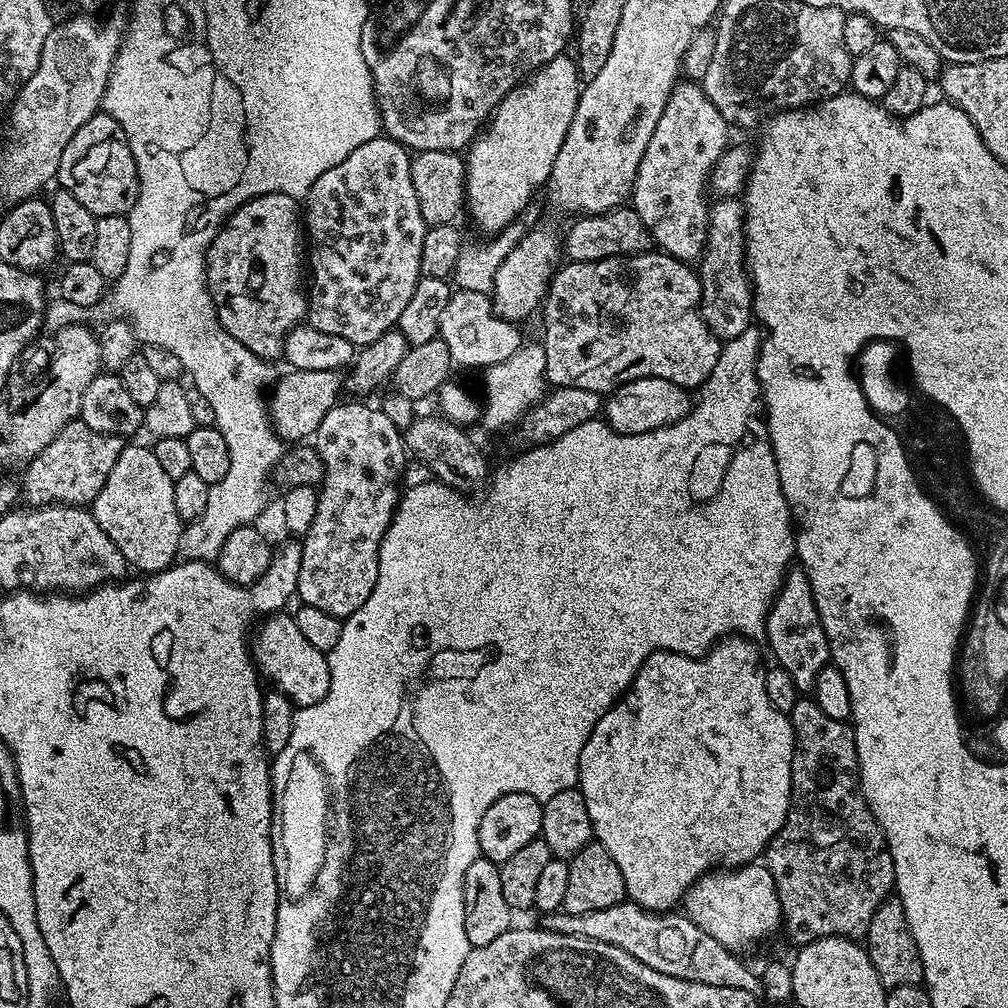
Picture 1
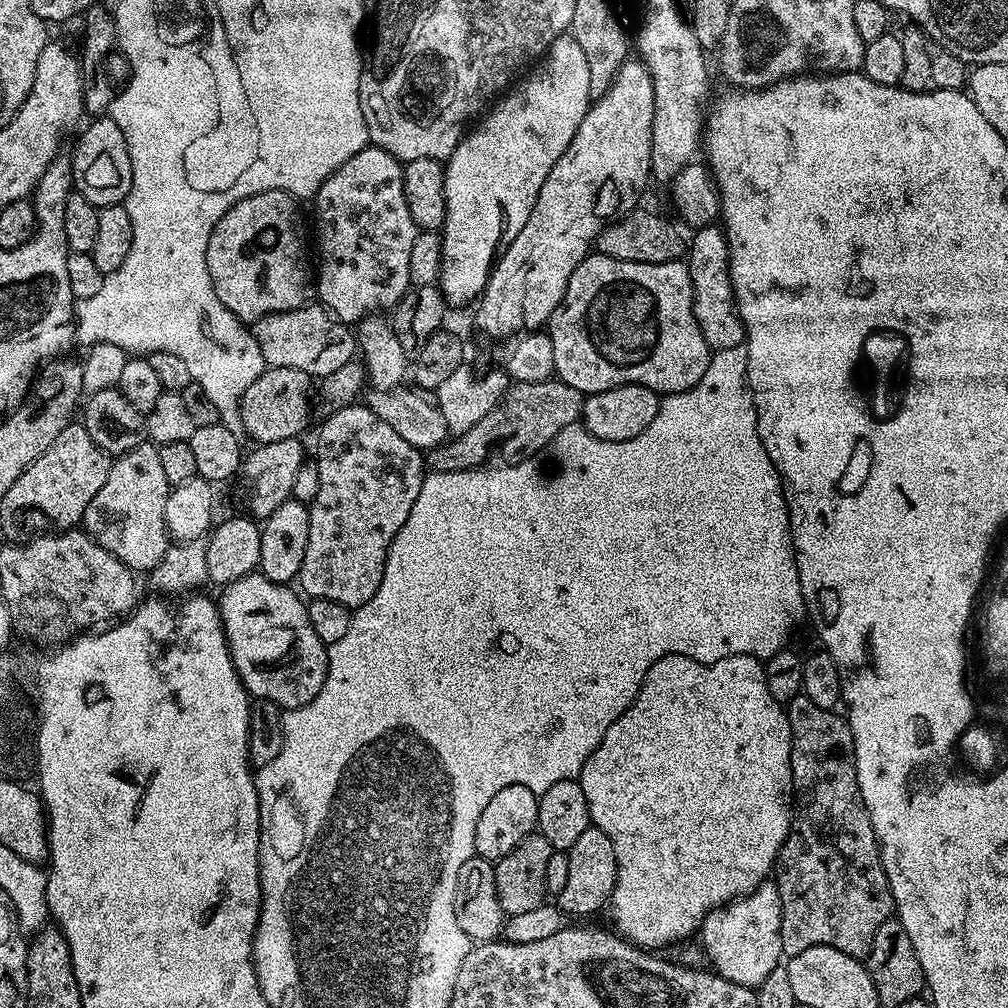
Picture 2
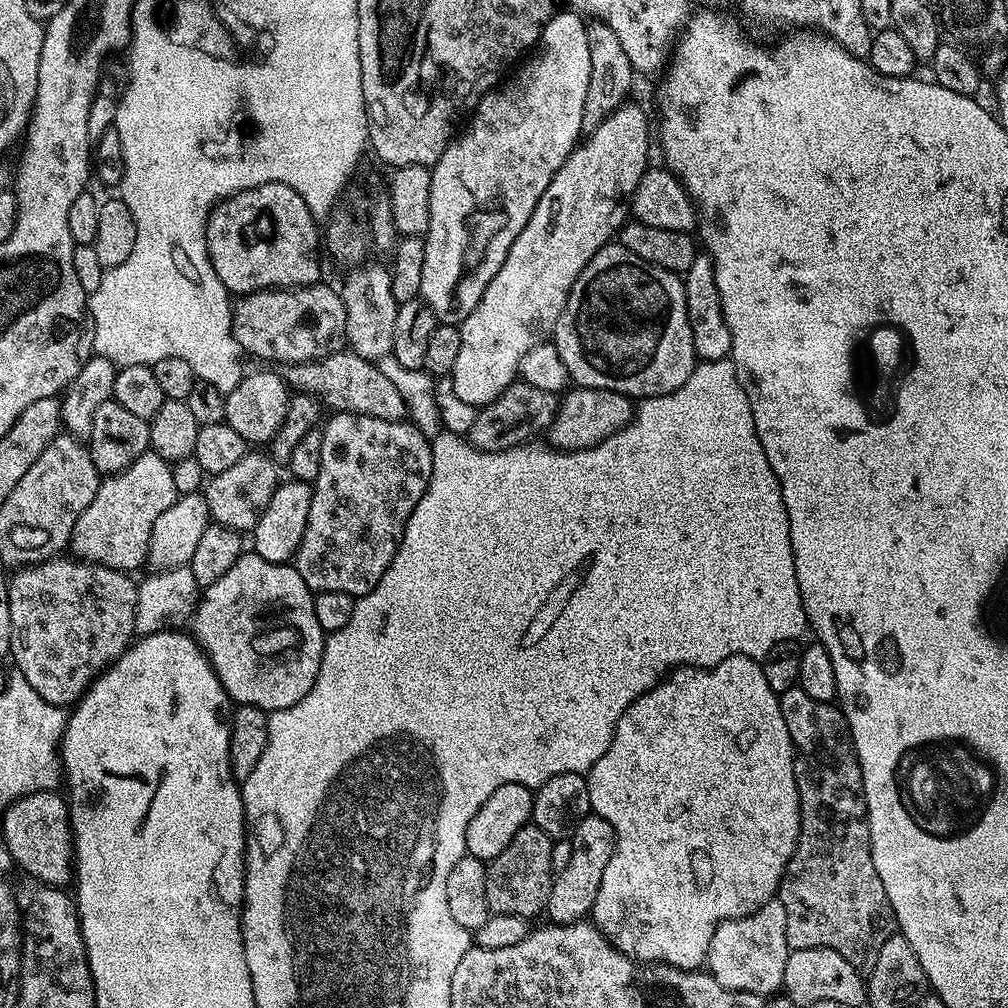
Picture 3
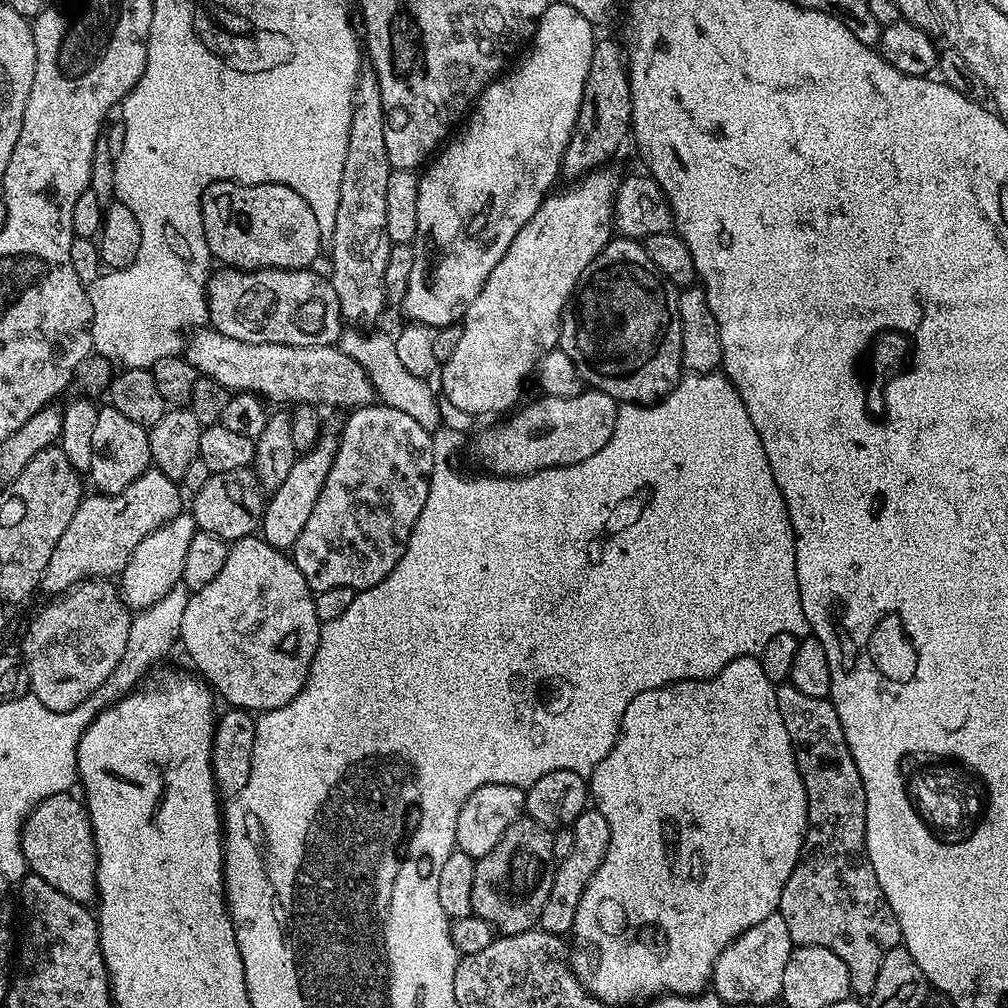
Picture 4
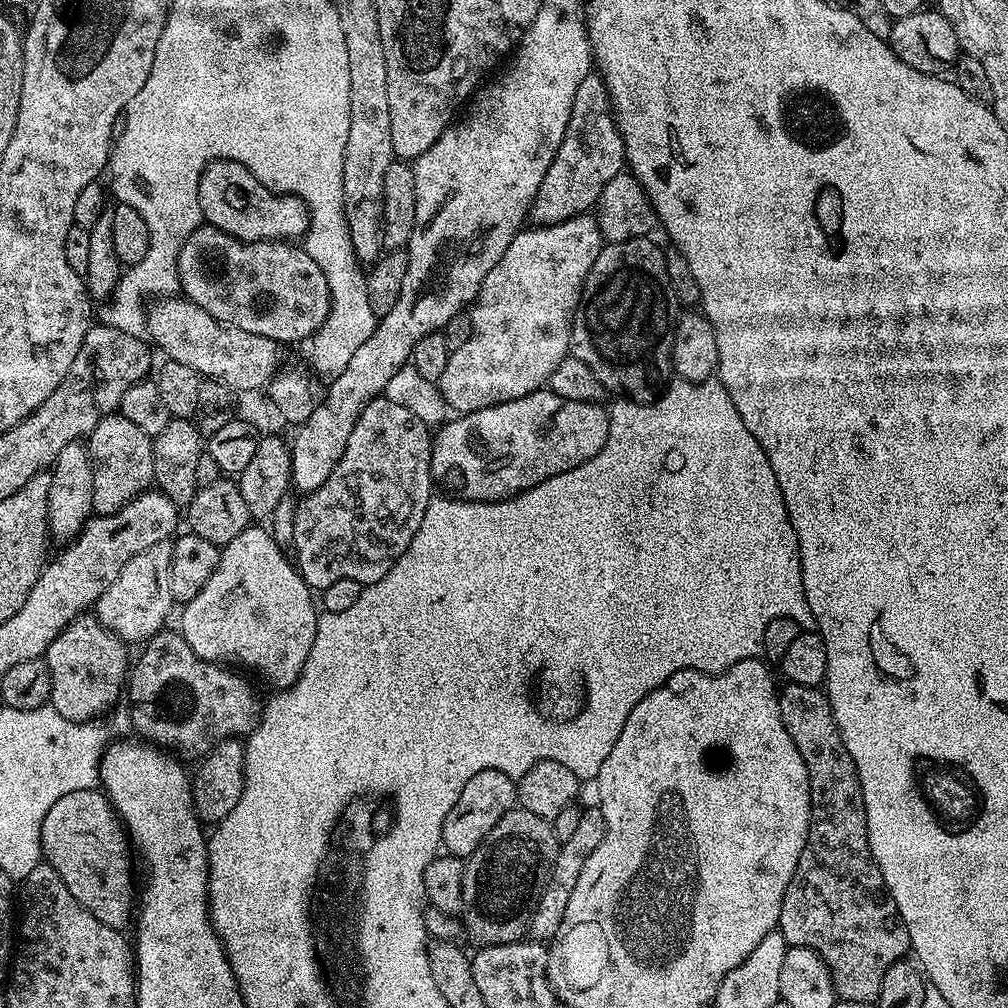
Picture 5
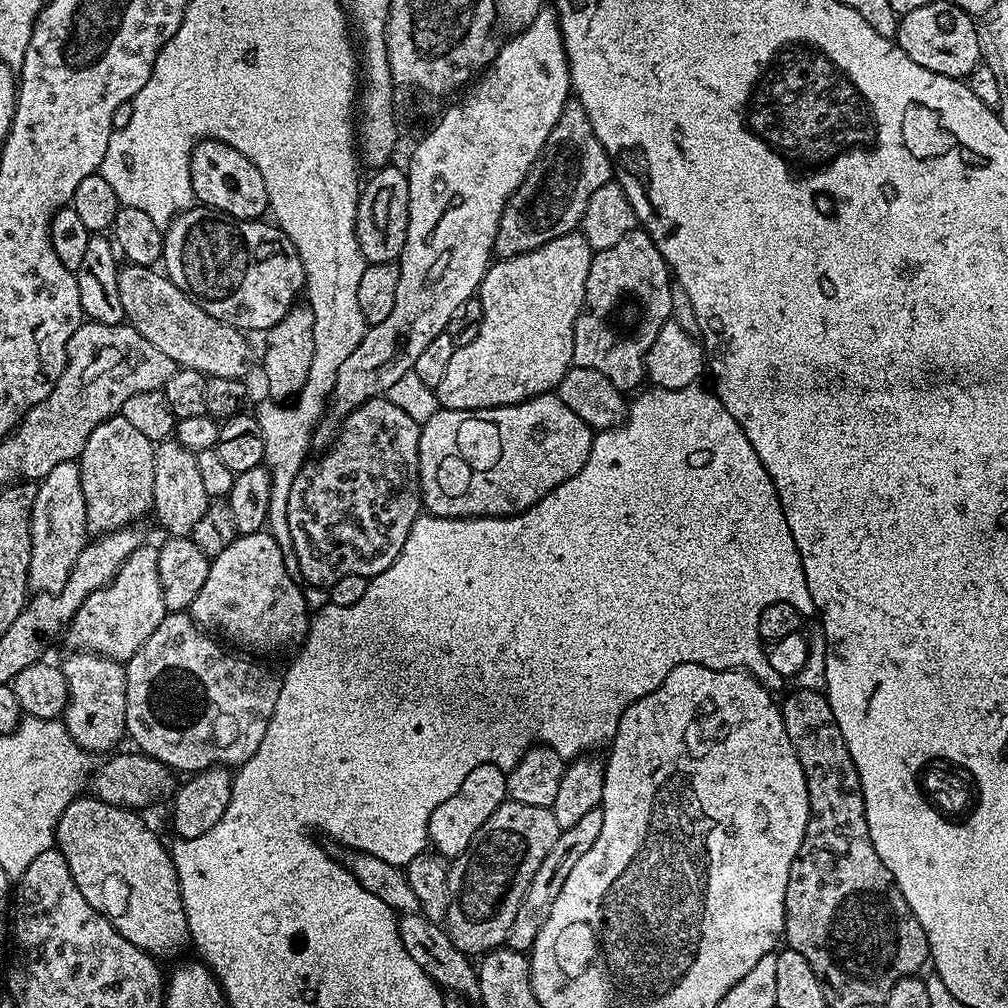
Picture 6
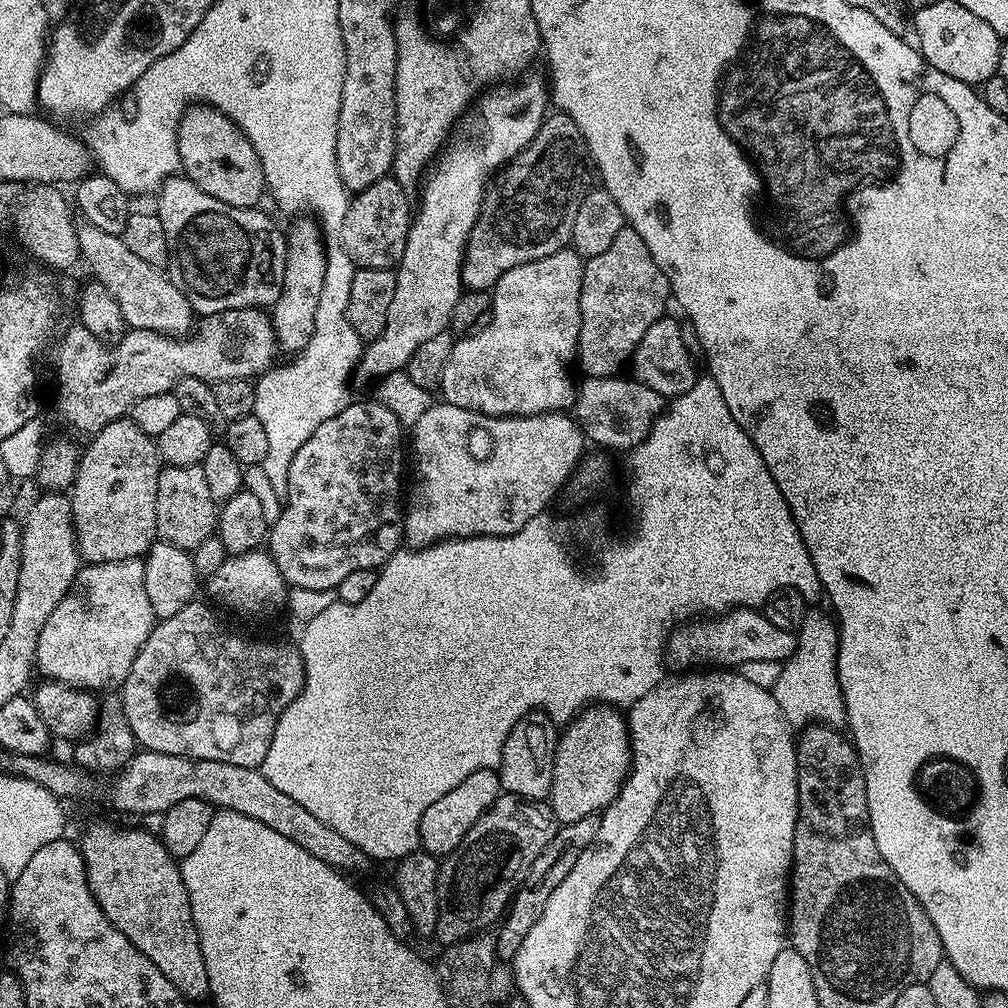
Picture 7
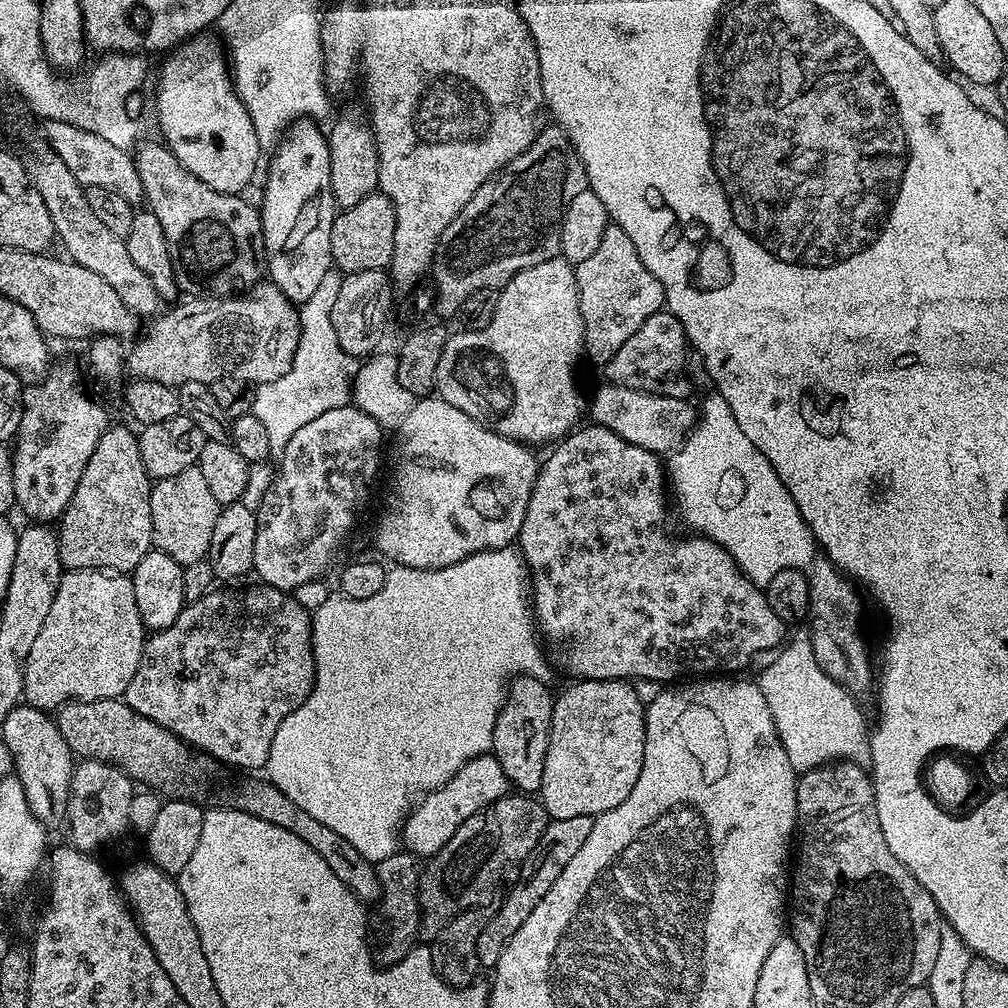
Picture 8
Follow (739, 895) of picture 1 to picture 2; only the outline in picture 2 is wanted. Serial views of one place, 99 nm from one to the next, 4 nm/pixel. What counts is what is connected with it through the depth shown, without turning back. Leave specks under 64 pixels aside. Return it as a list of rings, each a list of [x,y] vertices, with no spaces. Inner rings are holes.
[[[769,878],[748,896],[723,904],[706,914],[698,936],[704,939],[703,951],[708,960],[712,959],[711,967],[717,976],[755,990],[766,974],[770,974],[770,970],[781,967],[781,930],[782,898],[778,894],[775,879]]]

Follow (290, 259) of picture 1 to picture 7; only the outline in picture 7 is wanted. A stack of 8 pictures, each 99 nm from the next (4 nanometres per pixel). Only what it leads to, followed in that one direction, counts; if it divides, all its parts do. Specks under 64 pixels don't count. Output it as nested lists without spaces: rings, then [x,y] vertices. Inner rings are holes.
[[[192,106],[185,111],[178,126],[178,154],[183,175],[206,194],[226,202],[226,206],[255,208],[266,192],[262,162],[254,150],[252,141],[240,131],[240,127],[217,108]]]

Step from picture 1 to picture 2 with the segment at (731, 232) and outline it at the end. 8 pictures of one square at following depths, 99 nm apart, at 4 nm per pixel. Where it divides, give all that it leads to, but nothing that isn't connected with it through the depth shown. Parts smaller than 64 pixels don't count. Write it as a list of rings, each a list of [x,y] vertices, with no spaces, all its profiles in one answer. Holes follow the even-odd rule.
[[[719,223],[708,224],[705,228],[695,229],[691,235],[686,244],[686,263],[692,283],[692,313],[698,322],[698,330],[702,330],[702,338],[706,338],[709,349],[721,352],[730,350],[730,346],[741,346],[744,344],[744,324],[740,320],[736,296],[732,292],[728,239],[724,236],[723,227]]]

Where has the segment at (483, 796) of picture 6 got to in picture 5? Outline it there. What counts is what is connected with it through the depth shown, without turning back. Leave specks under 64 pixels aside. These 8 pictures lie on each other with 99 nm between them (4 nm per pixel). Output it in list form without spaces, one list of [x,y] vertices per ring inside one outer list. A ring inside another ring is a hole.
[[[482,770],[462,786],[462,794],[458,794],[458,802],[454,802],[454,810],[446,814],[446,822],[442,822],[440,843],[443,851],[449,856],[466,858],[494,830],[498,818],[502,818],[517,803],[517,781],[511,776],[502,774],[502,770]]]

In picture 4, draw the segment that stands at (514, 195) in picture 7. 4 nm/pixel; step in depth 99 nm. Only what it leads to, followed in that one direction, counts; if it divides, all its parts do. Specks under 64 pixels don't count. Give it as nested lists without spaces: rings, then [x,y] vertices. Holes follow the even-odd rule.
[[[597,39],[590,58],[590,74],[582,90],[582,102],[576,119],[576,130],[564,151],[563,175],[583,178],[589,172],[607,165],[629,135],[632,127],[632,95],[626,67],[626,52],[612,40]]]

